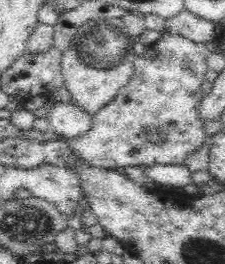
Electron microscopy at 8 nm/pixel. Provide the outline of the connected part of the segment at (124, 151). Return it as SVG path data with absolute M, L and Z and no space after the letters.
M163 28L161 31L161 37L157 39L152 44L147 44L145 48L145 53L140 55L133 55L133 63L134 68L132 71L131 79L129 83L122 87L119 91L119 94L113 102L107 103L105 107L101 107L97 113L92 115L91 127L85 136L81 135L79 137L71 137L68 139L65 137L65 141L68 143L68 147L76 155L76 157L80 158L80 163L85 162L87 166L93 166L94 168L118 168L125 167L128 165L139 165L139 166L151 166L151 165L180 165L185 166L185 159L187 159L187 155L191 153L191 151L195 151L195 149L199 149L201 145L205 145L206 142L209 141L209 136L206 134L204 130L203 120L201 120L199 115L199 110L197 110L197 105L201 103L204 99L204 91L202 89L203 83L206 81L205 74L209 70L209 66L207 66L207 55L209 55L209 50L207 50L206 44L196 44L193 40L187 39L179 34L171 34Z

